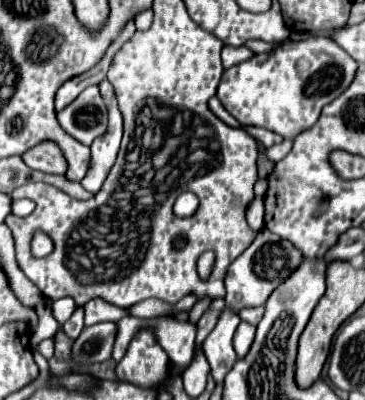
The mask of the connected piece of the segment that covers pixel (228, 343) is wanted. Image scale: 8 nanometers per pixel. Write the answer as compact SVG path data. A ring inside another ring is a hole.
M223 309L215 329L209 333L209 337L203 341L205 343L205 355L211 365L211 375L215 383L223 383L225 375L237 361L237 353L233 351L233 333L239 325L239 315Z

